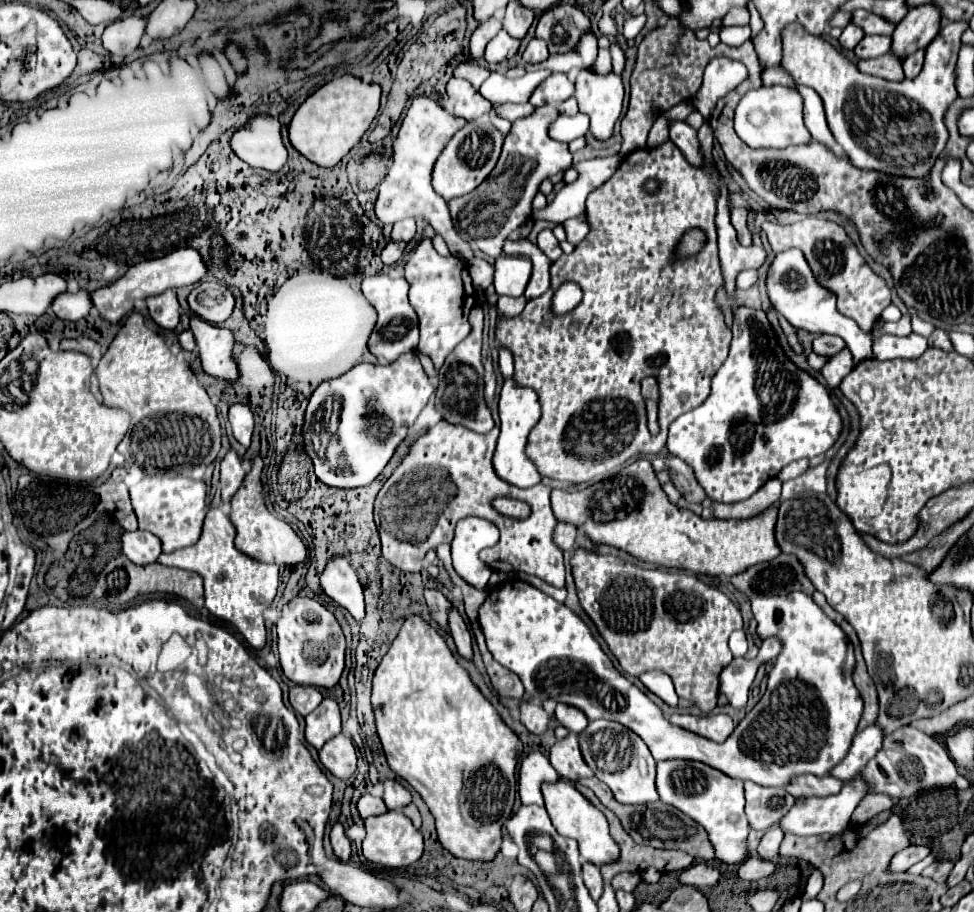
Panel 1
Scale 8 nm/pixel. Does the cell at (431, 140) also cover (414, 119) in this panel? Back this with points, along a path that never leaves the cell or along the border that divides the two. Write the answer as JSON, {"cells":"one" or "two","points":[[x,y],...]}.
{"cells":"one","points":[[434,122]]}

